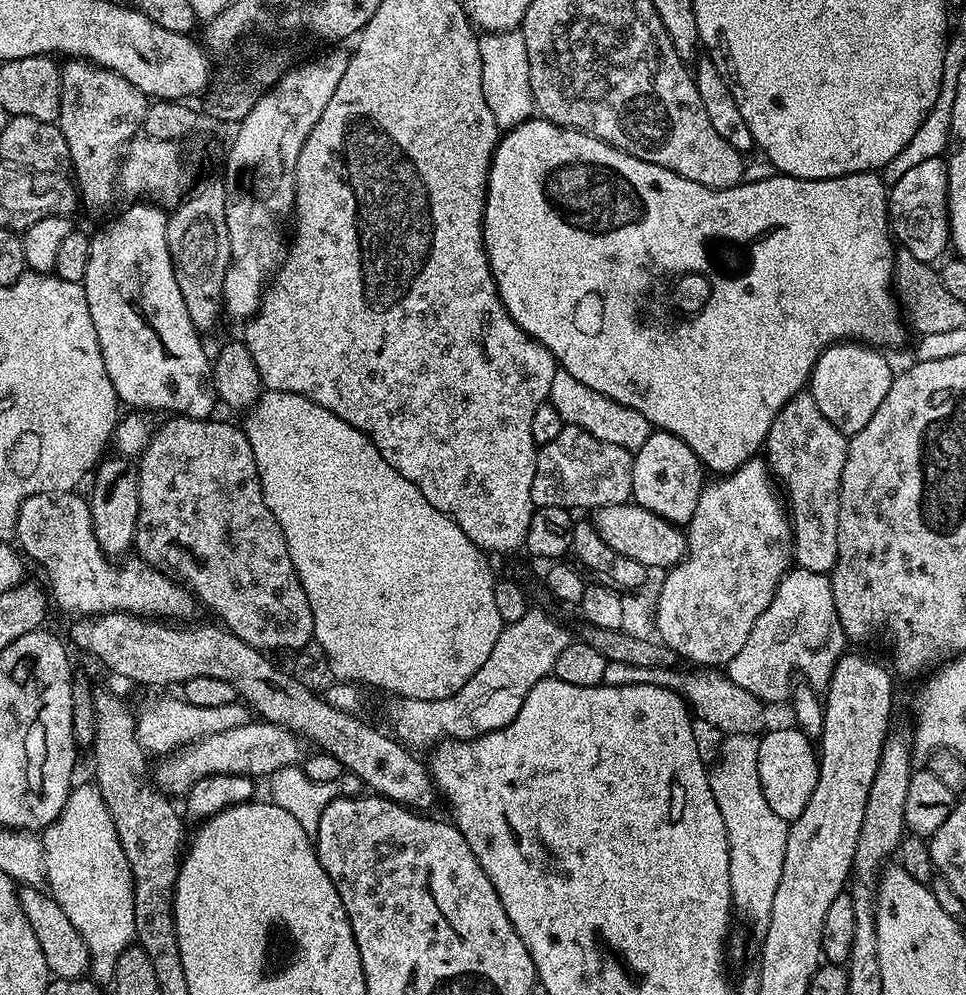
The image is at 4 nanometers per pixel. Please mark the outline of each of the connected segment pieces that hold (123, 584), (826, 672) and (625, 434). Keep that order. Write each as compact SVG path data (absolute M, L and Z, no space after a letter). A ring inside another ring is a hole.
M60 490L34 494L18 510L15 543L29 561L37 560L44 567L52 583L50 596L55 607L57 604L68 612L80 612L76 614L84 618L100 616L103 612L135 612L137 616L149 618L181 616L176 618L191 621L188 619L198 608L198 601L183 583L145 560L125 559L120 562L125 564L120 564L105 555L94 534L92 505L78 493Z
M795 567L780 580L770 606L754 622L745 645L726 665L726 673L734 684L772 705L789 697L789 676L794 669L806 675L806 682L817 692L827 691L847 644L834 606L831 579L825 573Z
M558 368L554 374L548 400L558 410L559 416L565 423L577 425L590 434L594 434L596 438L615 445L622 445L624 449L631 452L640 449L654 430L649 420L636 408L624 407L614 402L608 395L582 386L582 382L574 378L569 371L561 368Z

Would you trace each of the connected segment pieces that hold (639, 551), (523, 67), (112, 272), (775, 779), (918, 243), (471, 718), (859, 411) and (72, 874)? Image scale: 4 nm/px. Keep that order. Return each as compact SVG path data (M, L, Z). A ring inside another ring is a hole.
M629 502L602 506L595 509L594 516L596 516L594 523L598 534L602 534L602 542L606 542L610 550L618 550L618 554L623 554L625 558L634 558L634 562L642 562L642 566L646 569L673 568L688 552L688 537L685 529L646 510L641 504Z
M523 31L489 32L480 36L482 58L482 94L494 113L494 122L502 130L516 128L533 119L534 105L530 90L530 58L526 54Z
M136 202L133 208L128 208L117 220L112 220L101 232L92 232L90 236L90 262L86 262L86 274L83 278L86 302L90 306L90 318L94 322L94 330L98 334L98 346L102 350L102 358L106 362L106 374L110 374L110 382L116 391L117 401L121 405L129 404L132 410L149 410L148 408L161 408L164 414L179 414L190 416L193 414L208 414L212 407L217 407L216 384L212 380L213 361L210 352L204 349L200 341L201 333L190 322L190 314L186 314L186 302L182 302L182 290L178 290L178 282L174 274L171 252L167 242L167 224L169 213L165 209L151 202Z
M795 726L765 731L760 739L758 750L758 778L761 780L762 794L775 814L789 822L798 820L802 810L814 794L820 762L817 749L808 741L809 733Z
M943 159L921 162L890 185L888 226L895 243L926 264L939 261L945 255L943 252L949 251L948 165Z
M536 606L529 607L518 622L504 625L490 658L482 662L478 674L445 700L415 700L398 696L389 699L388 724L391 735L405 746L421 750L429 744L449 740L473 740L494 730L502 730L522 710L526 694L540 680L549 679L558 654L570 642L568 628L559 624L548 612Z
M863 342L832 344L820 354L812 371L810 391L814 402L818 402L818 410L849 438L874 418L874 410L882 406L890 391L894 368L880 352L883 351Z
M77 783L73 787L72 791L68 793L68 801L61 810L59 818L43 829L42 843L47 891L58 902L58 906L62 906L66 918L70 918L70 922L74 922L74 930L78 930L78 934L82 934L82 942L86 942L88 947L91 975L93 977L112 977L114 966L118 962L122 950L130 947L136 939L134 882L128 859L122 850L116 827L112 821L112 815L95 783Z

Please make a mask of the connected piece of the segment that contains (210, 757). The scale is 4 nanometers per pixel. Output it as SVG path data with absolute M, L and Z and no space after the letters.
M249 722L235 726L232 730L203 736L165 755L159 761L160 769L157 772L155 769L154 780L160 791L165 794L184 794L190 786L194 786L194 782L198 782L198 778L206 778L207 775L269 778L283 767L299 765L306 756L304 746L305 741L289 728L267 722Z

